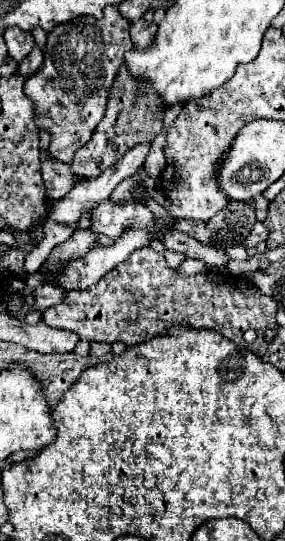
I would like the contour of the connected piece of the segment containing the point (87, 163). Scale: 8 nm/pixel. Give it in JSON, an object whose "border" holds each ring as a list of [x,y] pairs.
{"border":[[[120,67],[120,73],[116,75],[116,81],[112,83],[112,89],[108,89],[108,105],[106,105],[106,115],[96,127],[96,133],[84,145],[82,149],[76,151],[74,161],[72,161],[72,171],[82,173],[84,179],[98,177],[98,173],[104,173],[104,169],[112,163],[116,163],[130,147],[134,147],[140,141],[154,141],[156,135],[162,131],[162,119],[164,119],[164,105],[148,95],[140,95],[138,83],[134,77],[128,73],[128,67]]]}

